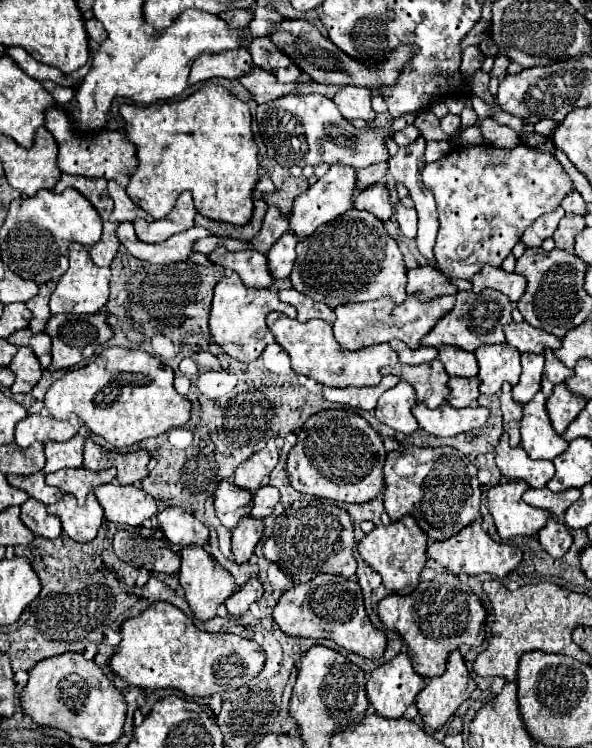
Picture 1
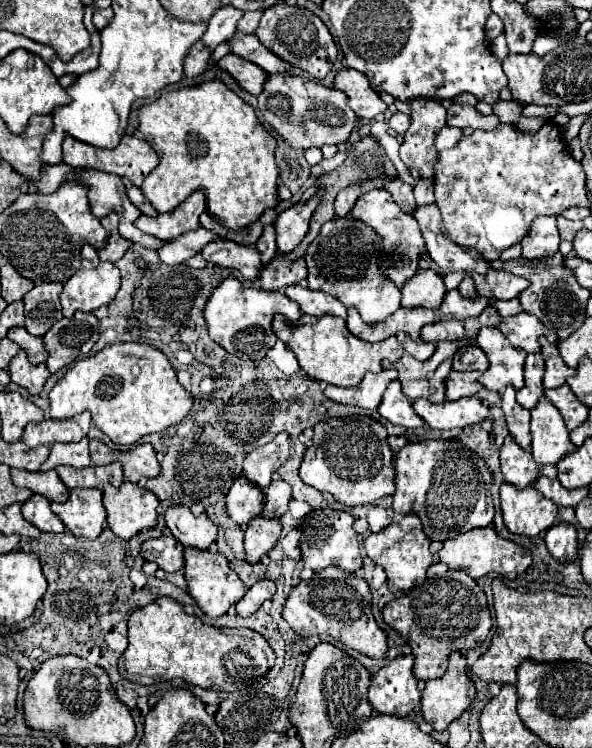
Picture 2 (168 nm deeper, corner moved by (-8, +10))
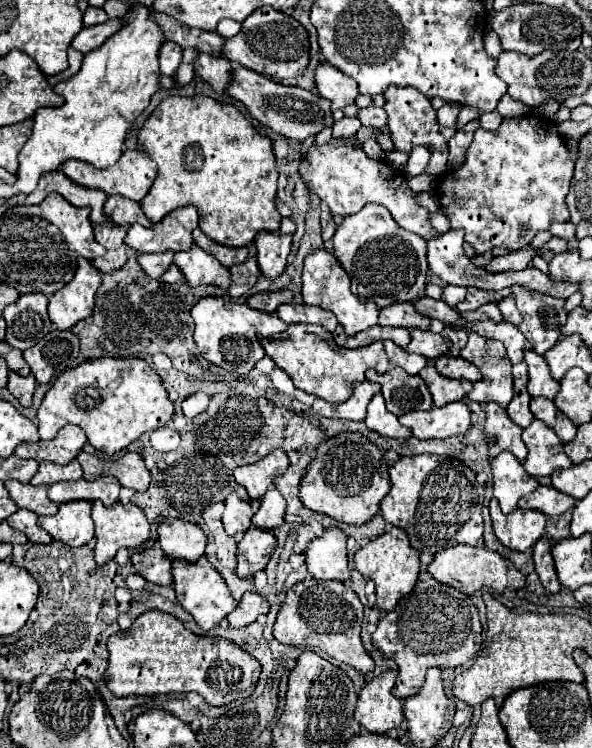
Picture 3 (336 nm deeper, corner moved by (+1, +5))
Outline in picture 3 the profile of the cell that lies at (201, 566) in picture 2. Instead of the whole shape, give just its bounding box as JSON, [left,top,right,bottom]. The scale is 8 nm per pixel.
[173,559,237,631]

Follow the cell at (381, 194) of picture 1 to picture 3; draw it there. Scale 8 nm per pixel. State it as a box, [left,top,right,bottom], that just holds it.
[333,203,427,307]

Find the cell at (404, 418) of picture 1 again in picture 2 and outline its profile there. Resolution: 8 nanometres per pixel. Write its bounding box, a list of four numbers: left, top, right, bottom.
[378,380,424,428]

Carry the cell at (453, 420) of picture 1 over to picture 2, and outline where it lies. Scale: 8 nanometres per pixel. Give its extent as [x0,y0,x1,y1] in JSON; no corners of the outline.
[412,396,488,430]

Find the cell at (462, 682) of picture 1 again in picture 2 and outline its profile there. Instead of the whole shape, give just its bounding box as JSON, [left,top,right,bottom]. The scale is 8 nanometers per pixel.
[420,652,476,732]

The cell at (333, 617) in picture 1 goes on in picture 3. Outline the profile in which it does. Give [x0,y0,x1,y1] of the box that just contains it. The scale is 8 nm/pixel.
[273,579,373,673]

